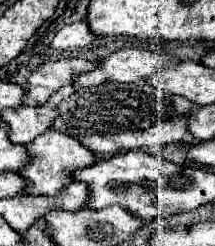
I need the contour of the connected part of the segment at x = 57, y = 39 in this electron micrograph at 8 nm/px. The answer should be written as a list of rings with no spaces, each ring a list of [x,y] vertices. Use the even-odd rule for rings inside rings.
[[[74,22],[70,26],[64,26],[52,40],[54,50],[68,50],[68,48],[84,48],[88,46],[96,36],[88,30],[86,22]]]

